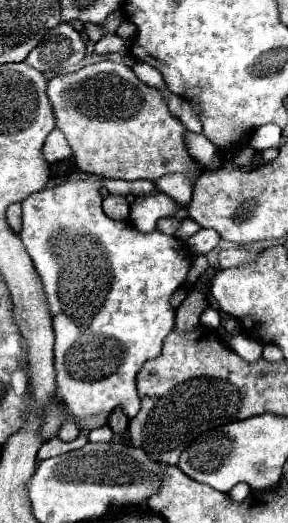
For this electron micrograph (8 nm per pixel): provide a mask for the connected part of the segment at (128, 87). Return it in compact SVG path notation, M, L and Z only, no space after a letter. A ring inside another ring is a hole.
M100 61L78 73L50 79L46 93L56 127L66 135L80 171L124 181L156 181L166 173L194 169L194 159L184 145L186 129L170 115L162 91L142 83L130 67Z

